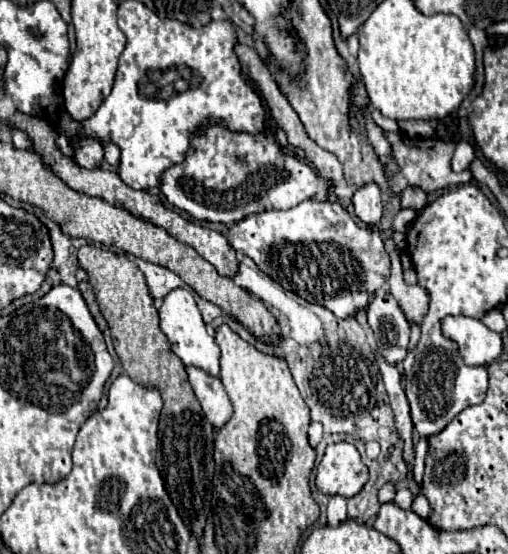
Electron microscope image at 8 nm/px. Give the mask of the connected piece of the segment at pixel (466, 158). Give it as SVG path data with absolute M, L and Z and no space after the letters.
M458 142L454 158L452 158L452 170L462 172L462 170L470 168L472 160L474 160L474 148L468 142Z

